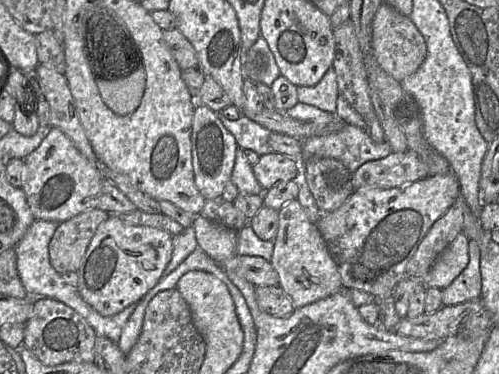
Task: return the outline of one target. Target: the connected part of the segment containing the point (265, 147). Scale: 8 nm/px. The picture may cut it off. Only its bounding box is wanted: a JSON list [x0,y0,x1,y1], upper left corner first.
[220,114,273,156]

